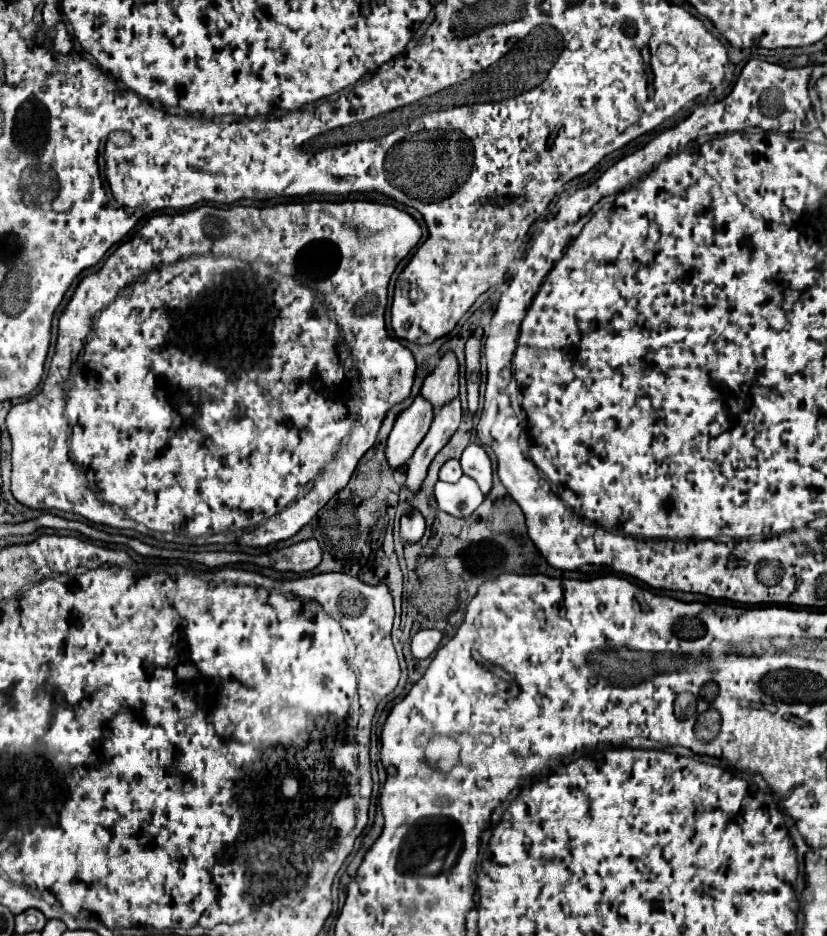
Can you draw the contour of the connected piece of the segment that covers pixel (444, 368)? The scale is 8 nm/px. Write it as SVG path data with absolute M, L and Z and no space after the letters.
M446 351L436 365L436 369L426 375L422 391L420 391L438 411L444 403L448 403L458 393L458 359L454 351Z

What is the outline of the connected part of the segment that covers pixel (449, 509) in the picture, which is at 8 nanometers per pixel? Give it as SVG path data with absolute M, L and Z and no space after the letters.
M462 475L456 483L438 481L434 487L434 497L438 507L454 517L468 517L484 501L480 487L468 475Z

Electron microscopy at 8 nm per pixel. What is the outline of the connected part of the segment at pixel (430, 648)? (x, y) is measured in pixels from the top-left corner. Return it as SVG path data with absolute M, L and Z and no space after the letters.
M424 629L412 637L412 653L414 655L432 655L442 641L442 631Z

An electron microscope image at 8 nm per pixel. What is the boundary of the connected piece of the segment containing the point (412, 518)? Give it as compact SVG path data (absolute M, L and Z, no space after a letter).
M412 509L410 513L402 515L402 519L400 519L400 533L402 533L402 537L406 541L410 541L410 543L418 541L422 537L424 529L426 529L424 517L422 517L422 513L418 509Z

